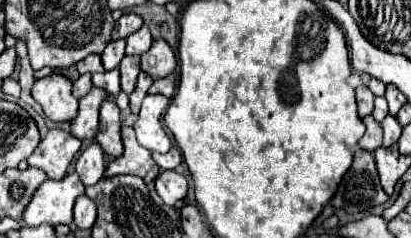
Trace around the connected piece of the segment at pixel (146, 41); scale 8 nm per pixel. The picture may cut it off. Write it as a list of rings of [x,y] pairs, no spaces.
[[[143,25],[139,31],[127,37],[127,55],[143,55],[145,51],[149,51],[151,43],[153,43],[151,31],[147,25]]]

